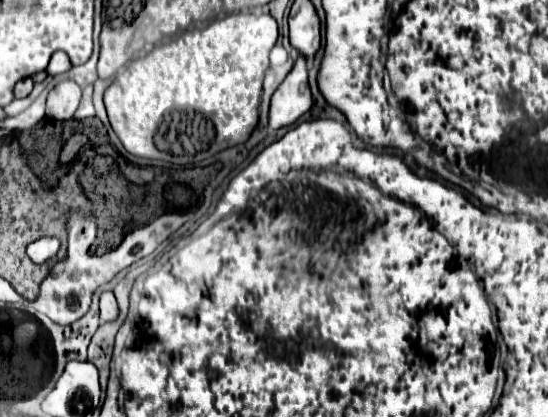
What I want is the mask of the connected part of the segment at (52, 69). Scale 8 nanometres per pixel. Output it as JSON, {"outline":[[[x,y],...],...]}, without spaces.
{"outline":[[[56,51],[50,59],[50,65],[48,65],[48,75],[58,75],[58,73],[66,73],[70,71],[72,63],[68,59],[68,55],[64,51]]]}

